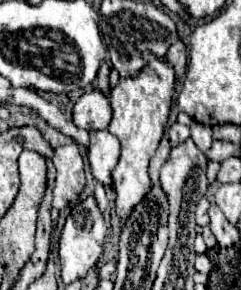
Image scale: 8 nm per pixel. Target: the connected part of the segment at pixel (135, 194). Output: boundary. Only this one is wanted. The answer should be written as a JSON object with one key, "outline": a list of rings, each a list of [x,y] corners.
{"outline":[[[144,54],[144,58],[148,60],[146,68],[136,78],[120,80],[118,86],[111,90],[109,97],[114,114],[112,114],[108,130],[122,144],[120,160],[116,168],[112,170],[112,186],[116,192],[116,214],[122,226],[130,218],[134,206],[140,204],[146,198],[148,190],[152,188],[150,174],[148,174],[148,162],[154,156],[160,144],[160,138],[164,134],[172,96],[174,96],[174,70],[152,54]]]}

